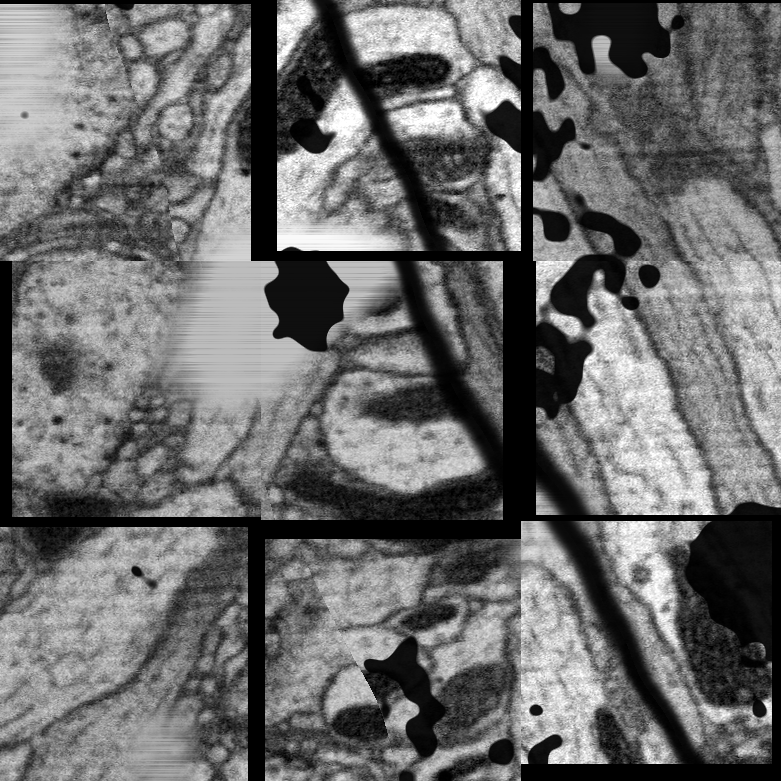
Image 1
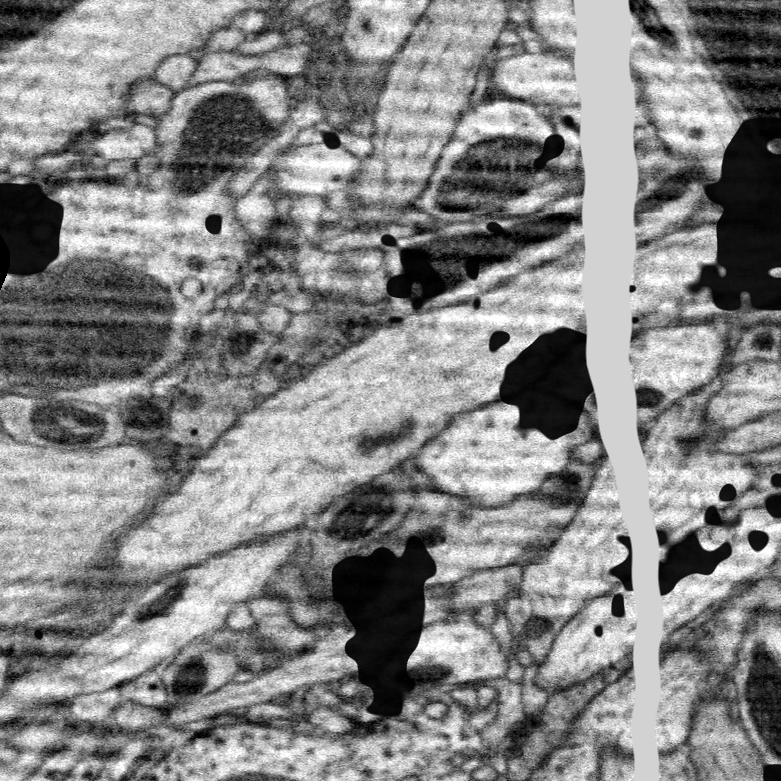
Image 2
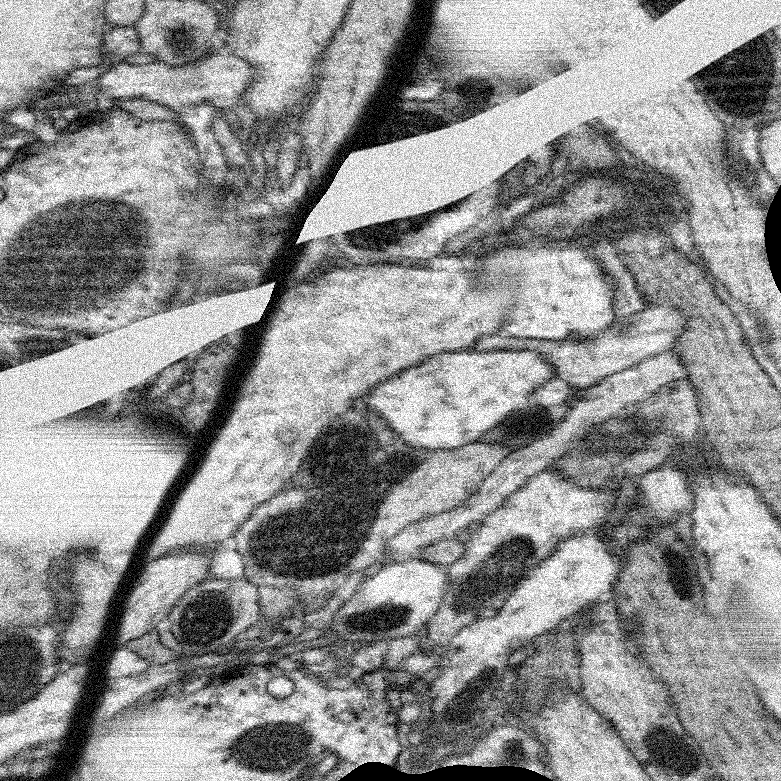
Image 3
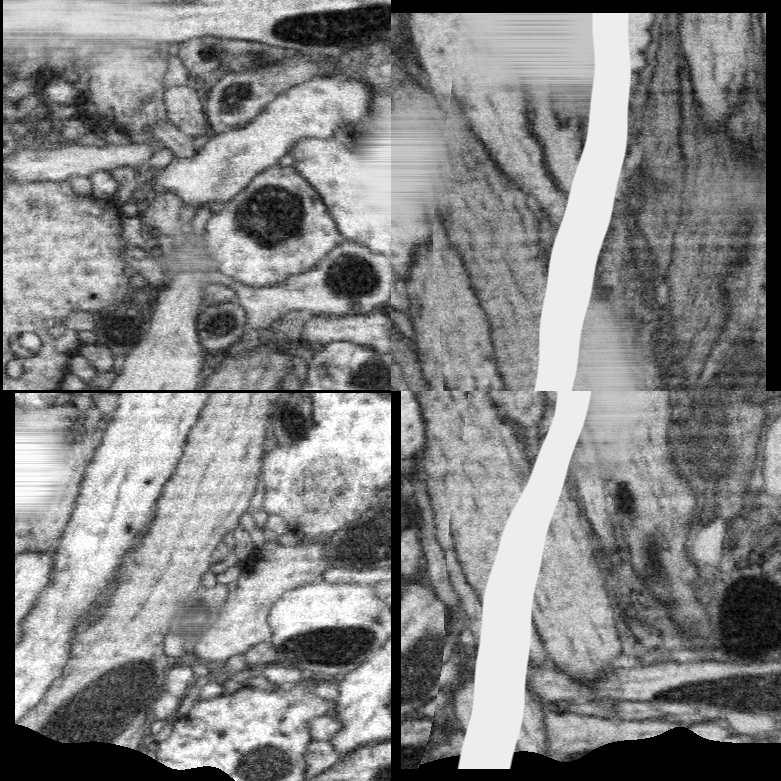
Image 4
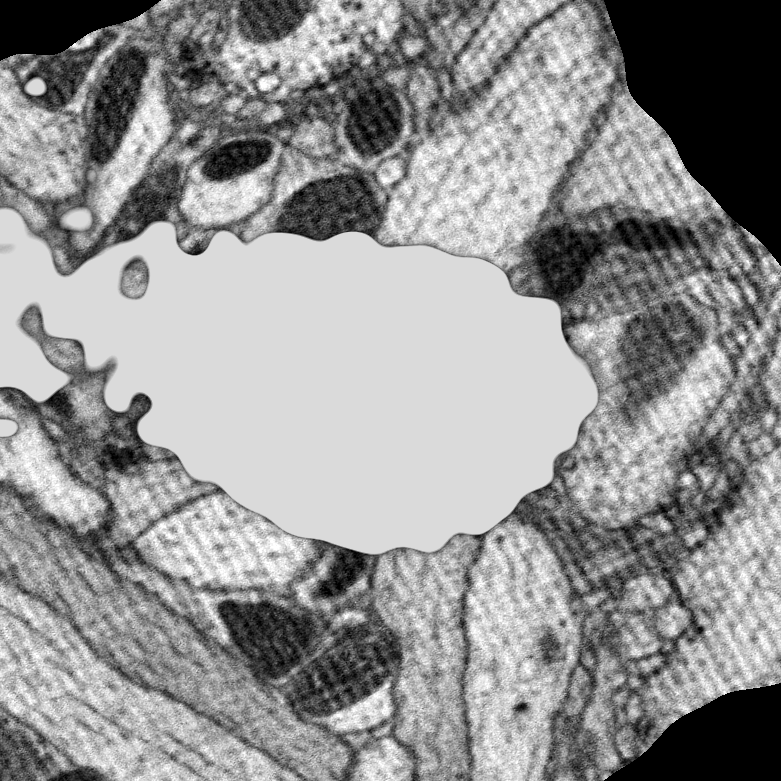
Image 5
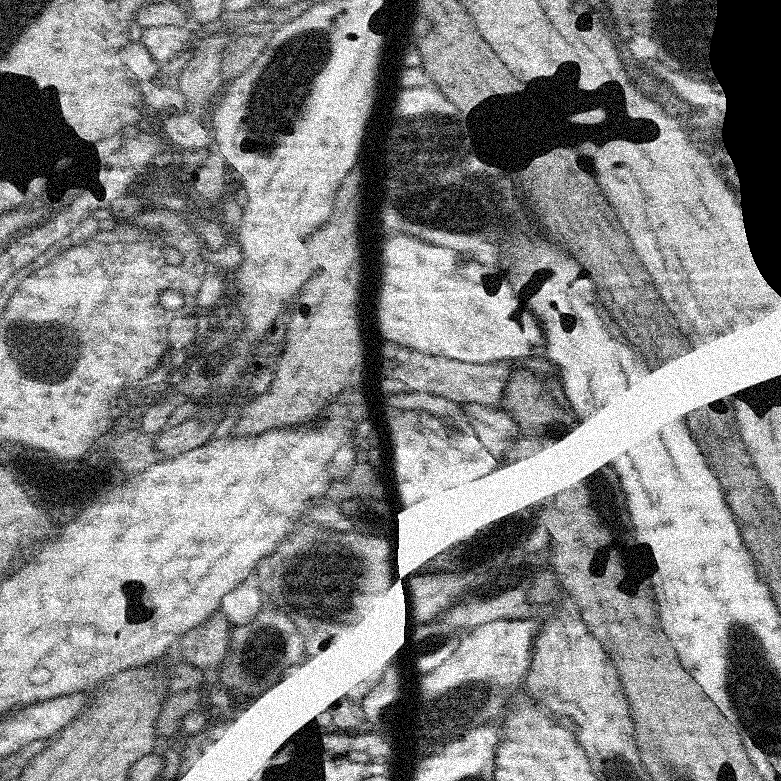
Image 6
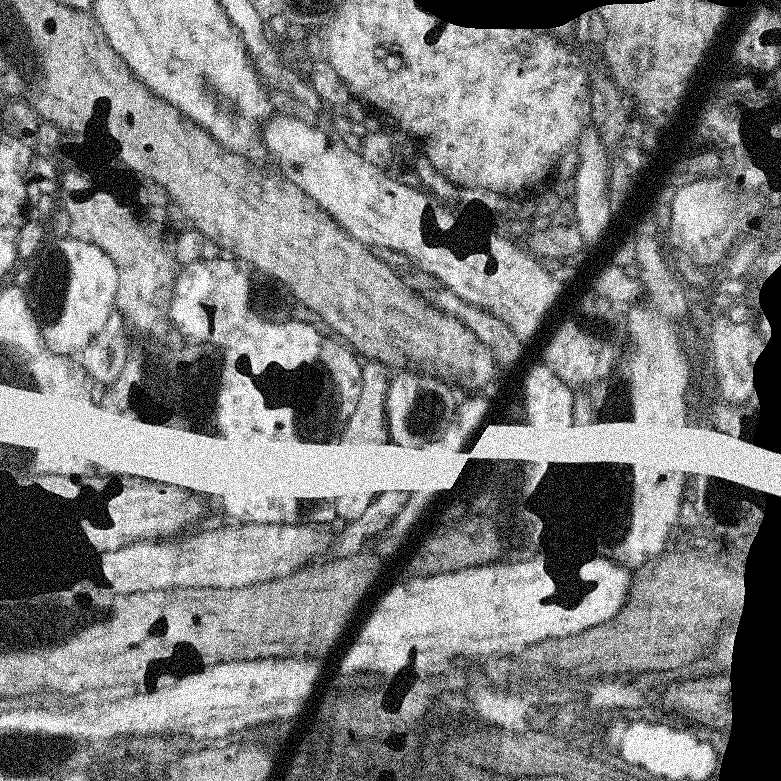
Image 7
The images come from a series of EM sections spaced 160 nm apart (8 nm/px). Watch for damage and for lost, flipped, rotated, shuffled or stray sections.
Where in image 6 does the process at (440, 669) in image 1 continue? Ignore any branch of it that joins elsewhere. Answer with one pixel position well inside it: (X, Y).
(449, 702)

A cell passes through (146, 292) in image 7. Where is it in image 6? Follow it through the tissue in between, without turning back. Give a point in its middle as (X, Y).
(329, 583)

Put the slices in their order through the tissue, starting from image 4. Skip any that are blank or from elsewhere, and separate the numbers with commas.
4, 7, 1, 6, 5, 3, 2

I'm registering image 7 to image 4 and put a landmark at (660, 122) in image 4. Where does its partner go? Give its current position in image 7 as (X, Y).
(474, 729)

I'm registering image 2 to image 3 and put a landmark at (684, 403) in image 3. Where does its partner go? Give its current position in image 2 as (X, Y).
(729, 474)

